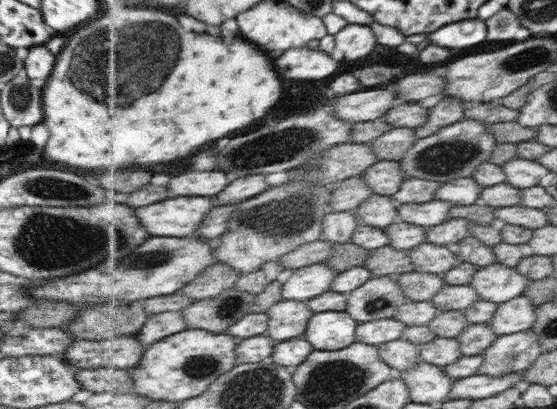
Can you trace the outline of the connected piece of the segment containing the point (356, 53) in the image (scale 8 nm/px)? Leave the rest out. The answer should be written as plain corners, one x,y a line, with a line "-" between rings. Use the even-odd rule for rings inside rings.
348,23
346,28
335,34
335,44
348,60
360,60
378,46
374,34
370,25

